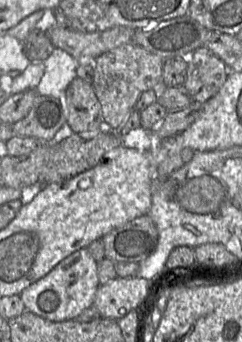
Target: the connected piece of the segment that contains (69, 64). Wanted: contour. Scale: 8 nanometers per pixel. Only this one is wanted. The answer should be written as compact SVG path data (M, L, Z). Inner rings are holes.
M55 48L43 63L45 72L35 89L37 95L64 99L67 87L77 77L80 61L65 50Z

